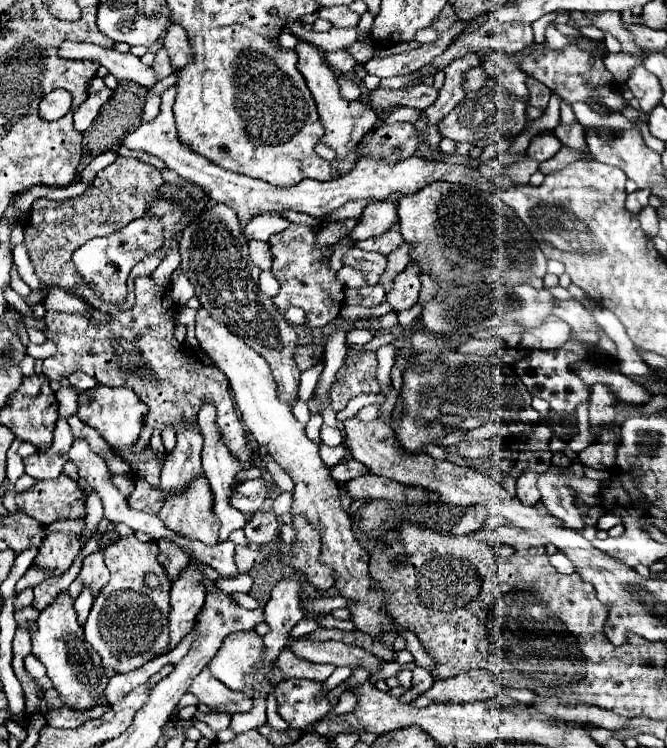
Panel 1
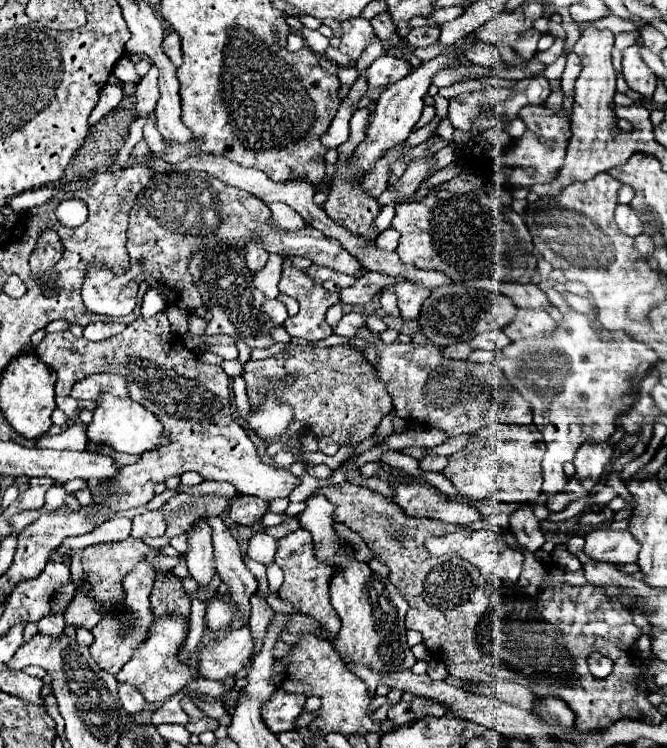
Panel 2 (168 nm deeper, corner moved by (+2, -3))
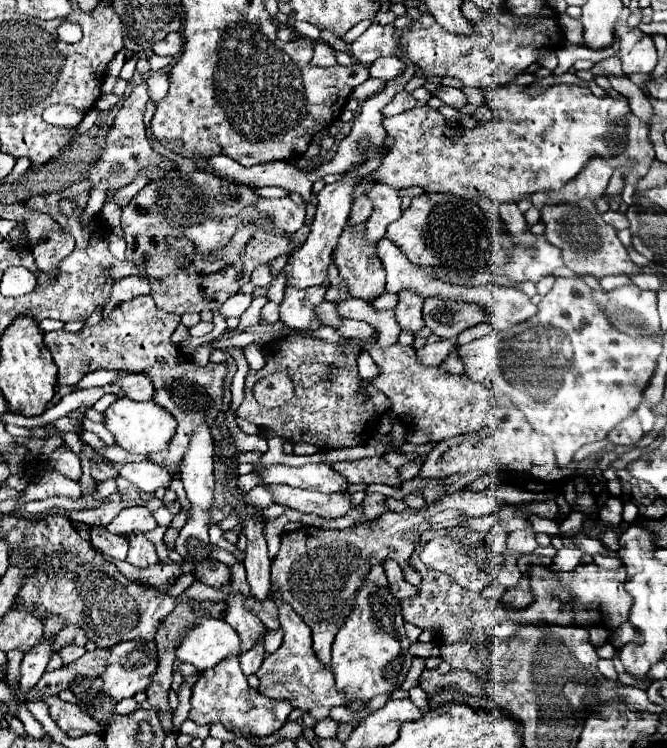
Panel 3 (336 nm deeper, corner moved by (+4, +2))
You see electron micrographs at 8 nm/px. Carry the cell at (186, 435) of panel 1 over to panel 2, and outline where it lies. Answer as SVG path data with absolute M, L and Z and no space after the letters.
M155 509L155 511L147 511L143 515L133 517L133 529L131 535L141 539L143 535L149 537L161 537L165 533L165 519L163 519L163 511Z

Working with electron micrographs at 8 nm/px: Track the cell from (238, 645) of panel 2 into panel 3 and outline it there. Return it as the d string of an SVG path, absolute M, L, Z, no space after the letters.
M201 618L177 648L177 658L193 664L199 672L215 666L229 654L241 654L241 640L225 620L215 618Z

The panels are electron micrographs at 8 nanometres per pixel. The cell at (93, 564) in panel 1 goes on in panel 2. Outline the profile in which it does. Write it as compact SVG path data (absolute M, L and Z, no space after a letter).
M85 581L77 589L75 597L71 599L71 603L67 605L67 611L65 611L65 621L69 625L75 625L75 627L83 625L83 627L91 629L101 619L99 603L97 603L97 599L93 597L91 591L93 589L91 589L91 583L89 581Z

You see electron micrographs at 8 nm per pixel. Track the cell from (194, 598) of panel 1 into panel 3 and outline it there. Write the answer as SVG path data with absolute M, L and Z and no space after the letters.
M121 642L111 648L105 672L99 676L103 680L99 694L119 702L135 696L137 692L145 692L155 668L155 644Z

